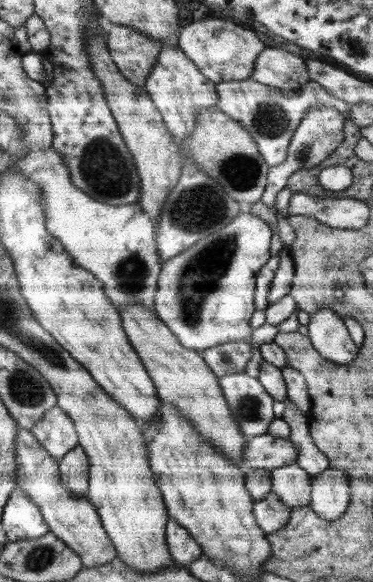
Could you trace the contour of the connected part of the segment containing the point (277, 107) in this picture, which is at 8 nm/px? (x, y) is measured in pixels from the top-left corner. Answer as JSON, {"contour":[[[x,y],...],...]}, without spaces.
{"contour":[[[252,78],[242,81],[228,81],[216,83],[218,102],[215,104],[224,114],[238,121],[250,134],[256,144],[259,154],[269,167],[278,166],[286,160],[286,154],[294,134],[304,113],[310,108],[324,103],[332,105],[340,111],[345,118],[350,116],[350,105],[340,98],[334,98],[325,88],[314,81],[302,85],[297,93],[284,94],[282,90],[272,86],[260,84]]]}

